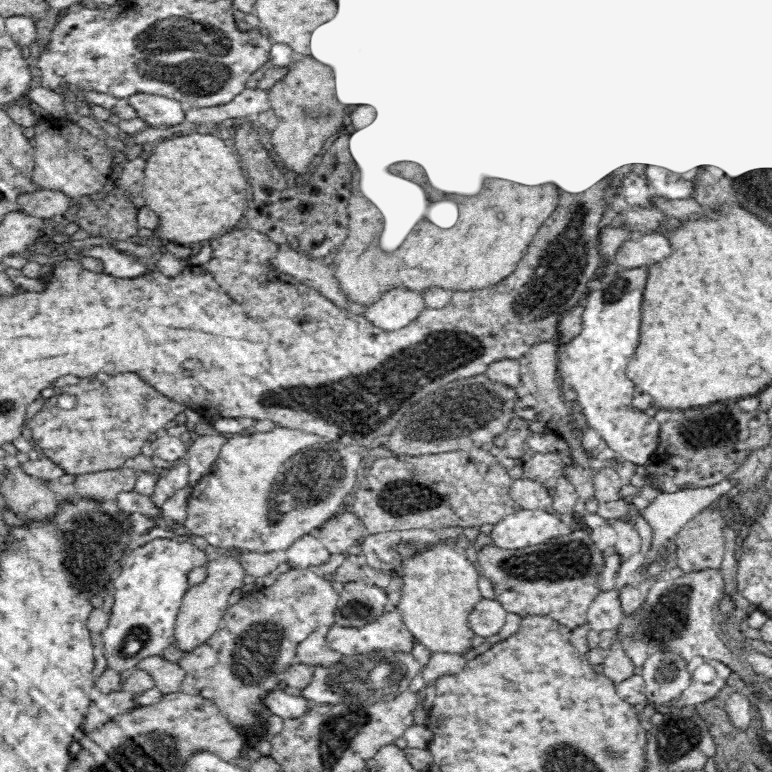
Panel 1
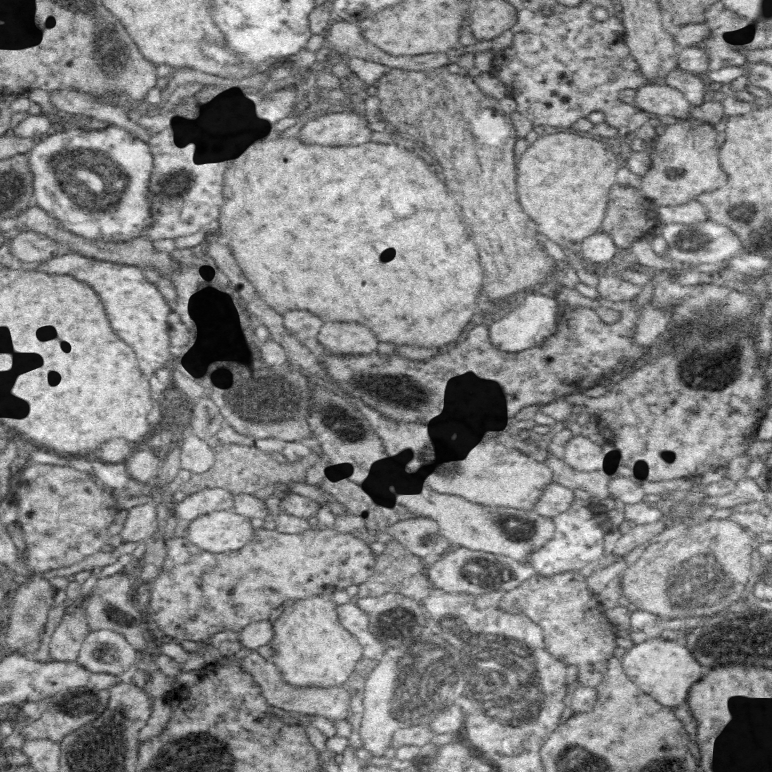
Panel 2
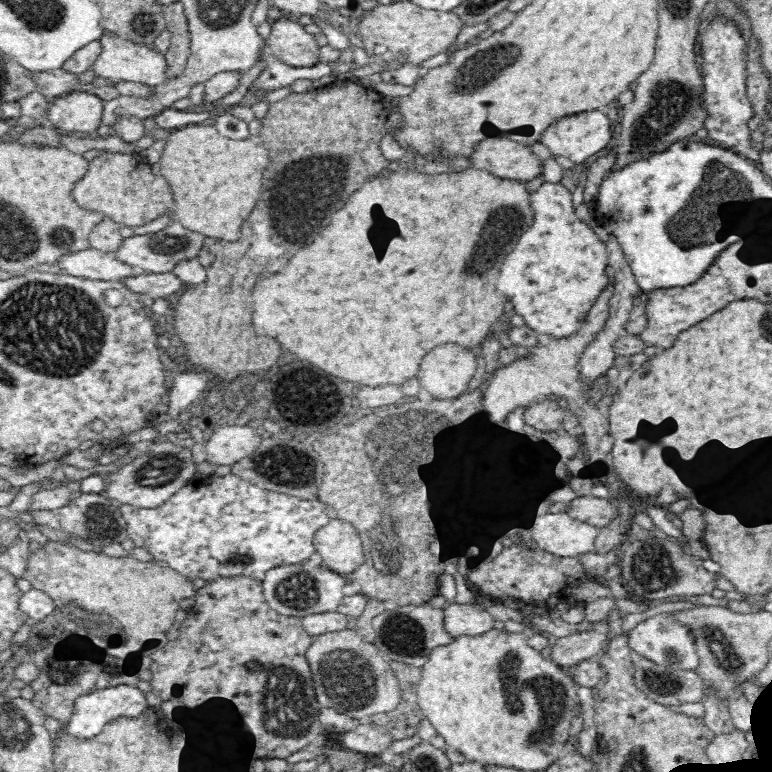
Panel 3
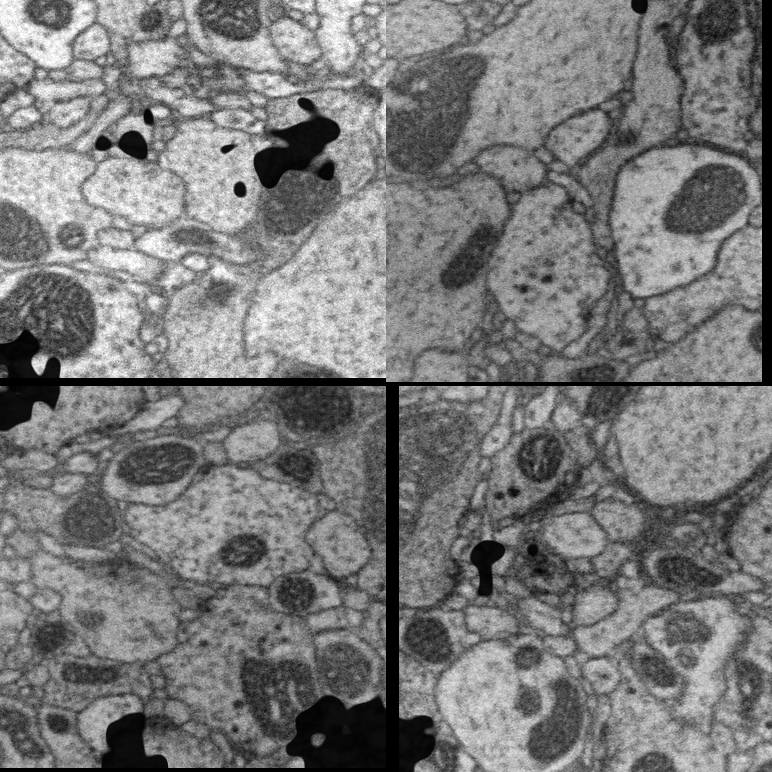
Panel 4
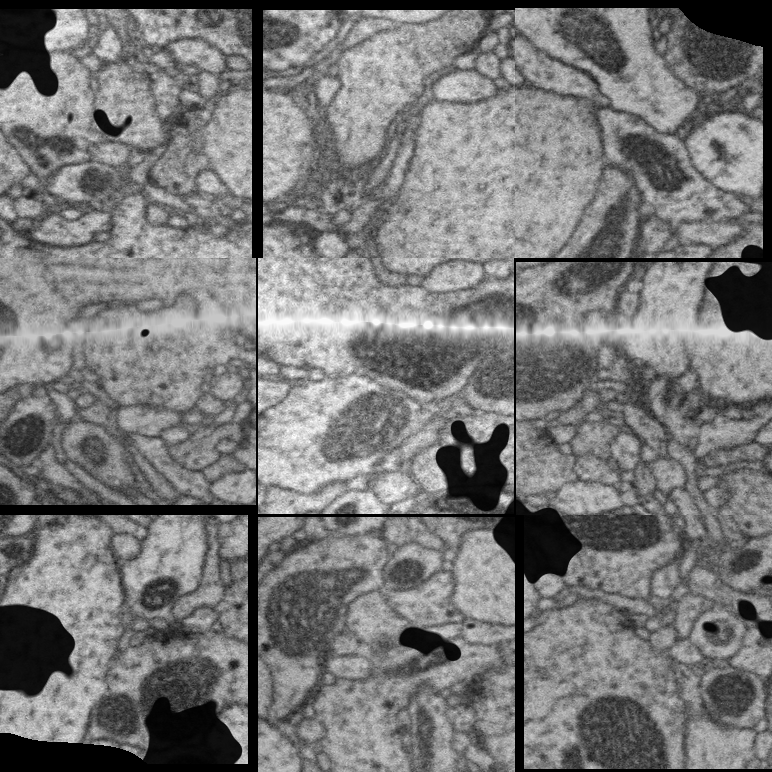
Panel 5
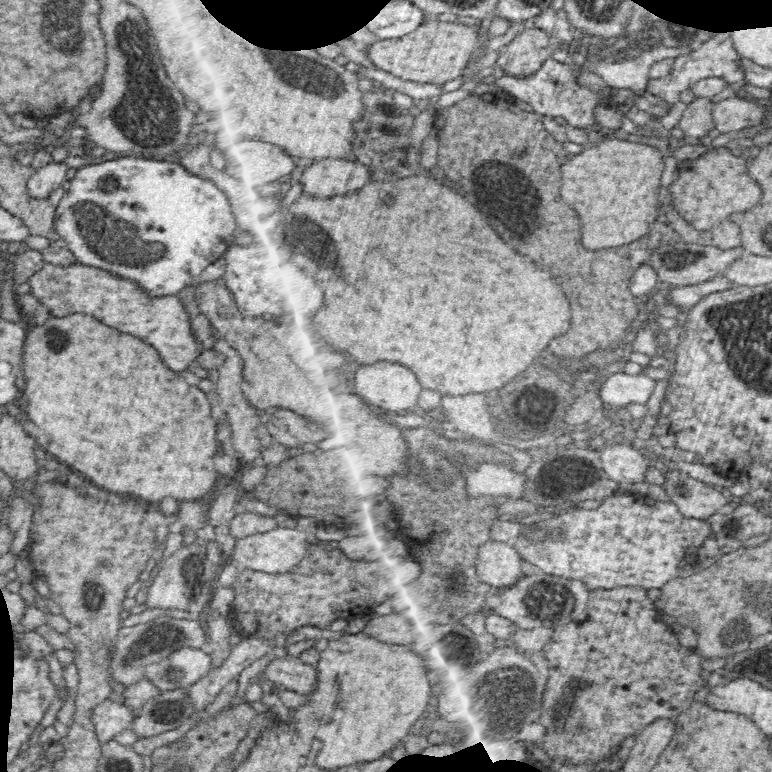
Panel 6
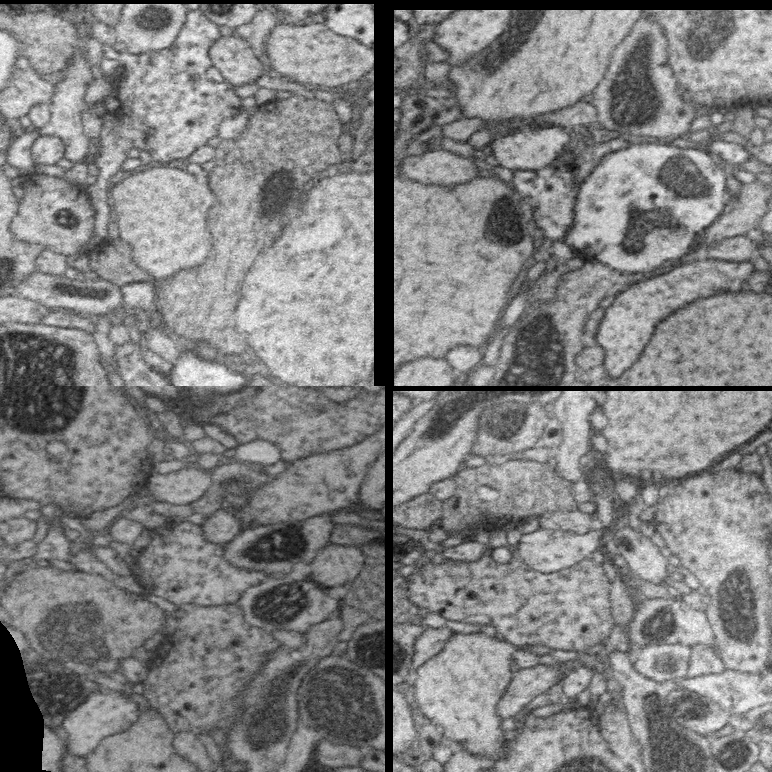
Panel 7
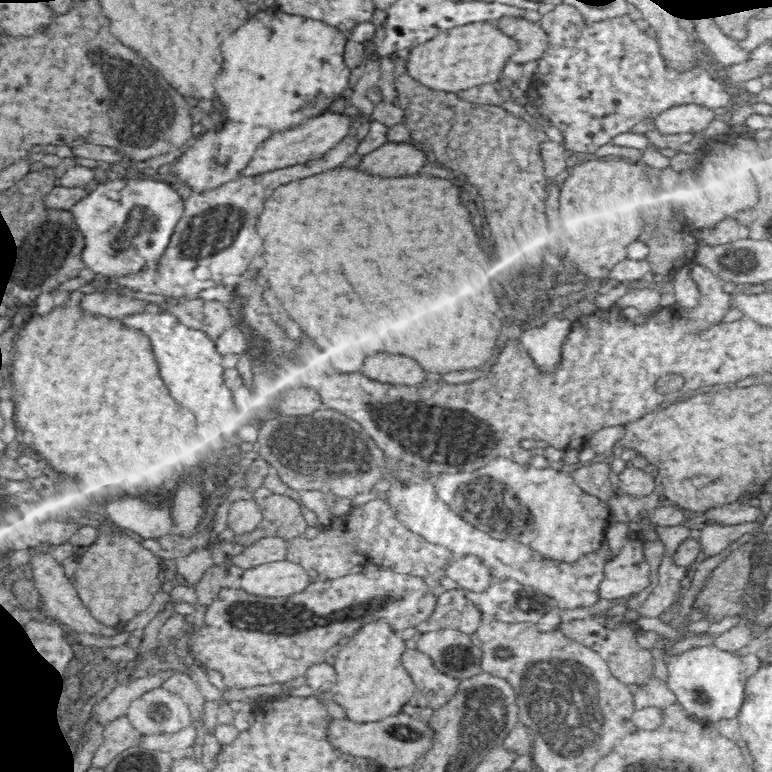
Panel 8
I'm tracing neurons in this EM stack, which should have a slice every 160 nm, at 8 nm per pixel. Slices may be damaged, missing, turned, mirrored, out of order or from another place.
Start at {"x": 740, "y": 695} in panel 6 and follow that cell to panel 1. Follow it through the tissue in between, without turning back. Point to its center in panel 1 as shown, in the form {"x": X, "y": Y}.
{"x": 149, "y": 591}

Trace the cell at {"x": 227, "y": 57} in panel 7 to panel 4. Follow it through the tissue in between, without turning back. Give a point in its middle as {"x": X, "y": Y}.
{"x": 296, "y": 42}

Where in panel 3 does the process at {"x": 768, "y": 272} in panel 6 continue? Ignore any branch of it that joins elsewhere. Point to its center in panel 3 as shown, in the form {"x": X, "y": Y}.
{"x": 93, "y": 264}

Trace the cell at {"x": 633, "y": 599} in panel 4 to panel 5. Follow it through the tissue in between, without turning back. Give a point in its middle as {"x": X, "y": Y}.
{"x": 365, "y": 720}

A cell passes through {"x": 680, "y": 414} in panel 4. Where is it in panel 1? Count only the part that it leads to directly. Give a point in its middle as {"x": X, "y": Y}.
{"x": 721, "y": 314}

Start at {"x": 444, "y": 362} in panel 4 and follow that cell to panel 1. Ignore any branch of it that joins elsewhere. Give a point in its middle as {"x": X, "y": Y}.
{"x": 396, "y": 311}

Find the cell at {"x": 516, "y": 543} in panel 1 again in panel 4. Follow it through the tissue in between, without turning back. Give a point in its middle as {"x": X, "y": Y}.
{"x": 574, "y": 535}

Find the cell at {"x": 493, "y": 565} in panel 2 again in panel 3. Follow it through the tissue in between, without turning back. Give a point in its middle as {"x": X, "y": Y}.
{"x": 296, "y": 591}

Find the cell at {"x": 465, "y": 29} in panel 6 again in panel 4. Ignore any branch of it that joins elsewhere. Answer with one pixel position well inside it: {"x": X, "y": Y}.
{"x": 419, "y": 25}

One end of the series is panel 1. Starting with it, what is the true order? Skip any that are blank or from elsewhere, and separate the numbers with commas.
1, 5, 8, 2, 7, 6, 3, 4

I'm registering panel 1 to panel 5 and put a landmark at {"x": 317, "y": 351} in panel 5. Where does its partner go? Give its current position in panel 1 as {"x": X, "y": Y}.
{"x": 259, "y": 403}

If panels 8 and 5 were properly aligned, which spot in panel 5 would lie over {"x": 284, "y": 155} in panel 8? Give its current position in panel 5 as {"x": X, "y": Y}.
{"x": 575, "y": 85}

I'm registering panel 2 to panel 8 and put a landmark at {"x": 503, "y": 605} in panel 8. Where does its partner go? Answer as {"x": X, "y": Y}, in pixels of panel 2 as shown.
{"x": 454, "y": 568}

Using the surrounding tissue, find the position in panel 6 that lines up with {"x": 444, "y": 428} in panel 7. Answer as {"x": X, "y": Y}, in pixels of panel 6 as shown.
{"x": 377, "y": 430}

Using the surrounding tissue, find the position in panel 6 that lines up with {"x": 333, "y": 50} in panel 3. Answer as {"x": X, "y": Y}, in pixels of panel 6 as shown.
{"x": 484, "y": 70}

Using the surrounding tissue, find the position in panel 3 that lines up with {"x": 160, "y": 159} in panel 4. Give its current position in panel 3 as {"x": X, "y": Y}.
{"x": 160, "y": 168}

